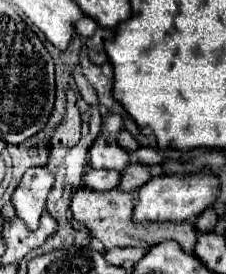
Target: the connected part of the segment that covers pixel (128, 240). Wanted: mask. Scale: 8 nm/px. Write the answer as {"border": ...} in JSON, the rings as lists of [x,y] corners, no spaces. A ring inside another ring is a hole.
{"border":[[[83,187],[73,189],[71,211],[77,221],[81,221],[93,237],[97,237],[105,249],[111,247],[153,247],[161,241],[175,239],[185,251],[193,251],[197,243],[197,231],[191,223],[133,223],[133,193],[121,191],[115,187],[113,191],[89,191]]]}

